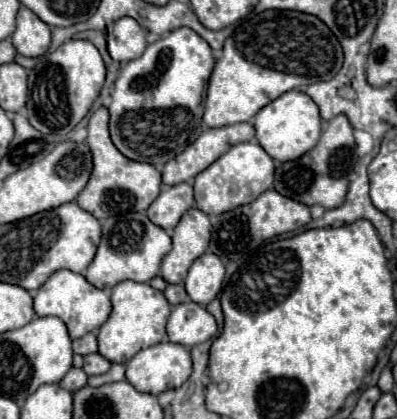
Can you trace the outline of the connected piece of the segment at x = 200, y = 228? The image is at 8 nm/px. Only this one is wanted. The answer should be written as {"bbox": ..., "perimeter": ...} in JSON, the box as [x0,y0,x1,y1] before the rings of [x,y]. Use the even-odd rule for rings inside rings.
{"bbox":[161,208,209,284],"perimeter":[[[197,208],[187,210],[173,230],[173,248],[163,258],[161,278],[169,284],[181,284],[193,260],[197,260],[207,250],[209,234],[209,216]]]}

